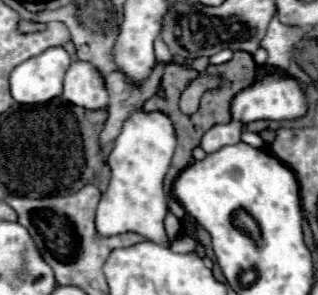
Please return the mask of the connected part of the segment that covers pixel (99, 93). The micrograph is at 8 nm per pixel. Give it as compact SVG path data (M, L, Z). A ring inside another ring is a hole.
M72 62L64 76L62 98L88 110L104 110L108 104L108 92L102 74L90 62Z

